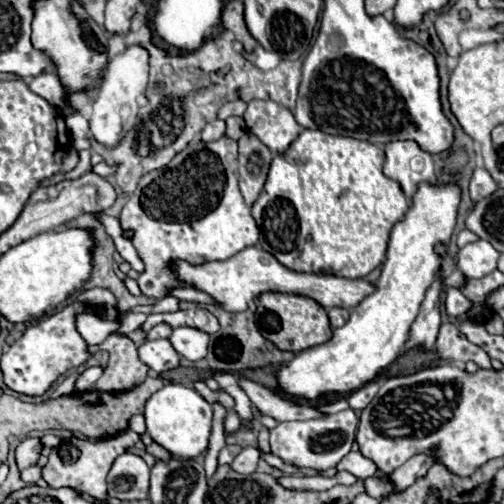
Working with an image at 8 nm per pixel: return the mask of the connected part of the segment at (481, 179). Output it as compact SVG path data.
M474 169L472 177L470 177L470 197L472 197L472 201L482 201L484 197L492 195L496 189L498 189L498 185L486 169Z

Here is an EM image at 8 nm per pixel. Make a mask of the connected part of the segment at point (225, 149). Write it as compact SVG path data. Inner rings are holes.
M228 137L220 141L202 143L192 141L184 151L180 151L166 167L146 173L136 191L130 195L128 203L120 215L122 229L132 231L132 245L144 263L144 271L138 277L138 285L146 297L160 299L166 297L176 287L188 287L178 273L172 269L176 261L186 261L190 265L202 265L210 261L226 261L240 253L242 249L256 245L260 239L260 229L244 205L238 189L238 145Z

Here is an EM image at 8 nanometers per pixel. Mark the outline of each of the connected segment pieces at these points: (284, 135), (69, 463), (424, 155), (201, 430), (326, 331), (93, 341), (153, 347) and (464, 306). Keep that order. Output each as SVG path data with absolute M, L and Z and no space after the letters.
M250 101L244 123L272 153L284 153L302 131L294 115L274 101Z
M126 429L114 437L108 437L104 441L90 441L90 439L76 439L70 437L60 447L56 447L48 455L48 465L42 469L42 477L50 487L72 487L76 491L84 491L96 499L106 499L106 475L118 455L122 455L126 449L130 449L140 437Z
M388 141L384 143L384 153L386 153L386 163L384 163L384 173L398 181L404 195L412 199L416 185L420 181L436 181L434 173L434 163L428 151L422 151L422 147L416 141Z
M166 383L160 391L156 391L146 403L146 431L150 437L170 451L172 457L194 459L208 447L210 423L212 423L212 407L210 403L196 393L192 387L180 383Z
M262 293L258 311L256 311L256 323L258 323L260 333L268 341L272 341L280 351L300 353L304 349L322 345L324 341L332 339L332 327L330 327L326 309L322 305L318 305L314 299L300 297L300 295Z
M90 313L90 315L88 315L88 335L86 335L84 327L82 327L82 319L80 319L80 317L76 319L76 329L84 335L84 341L86 341L88 345L98 345L98 343L102 343L110 333L114 333L114 331L118 329L118 321L104 321L104 319L100 319L98 315Z
M168 339L146 341L144 345L138 347L138 357L142 363L146 363L150 369L158 373L174 369L180 363L180 355L176 353L176 349L170 345Z
M448 289L446 293L446 301L444 301L444 307L446 307L446 313L452 315L452 317L460 317L464 315L468 309L470 309L470 301L458 291L458 289Z

